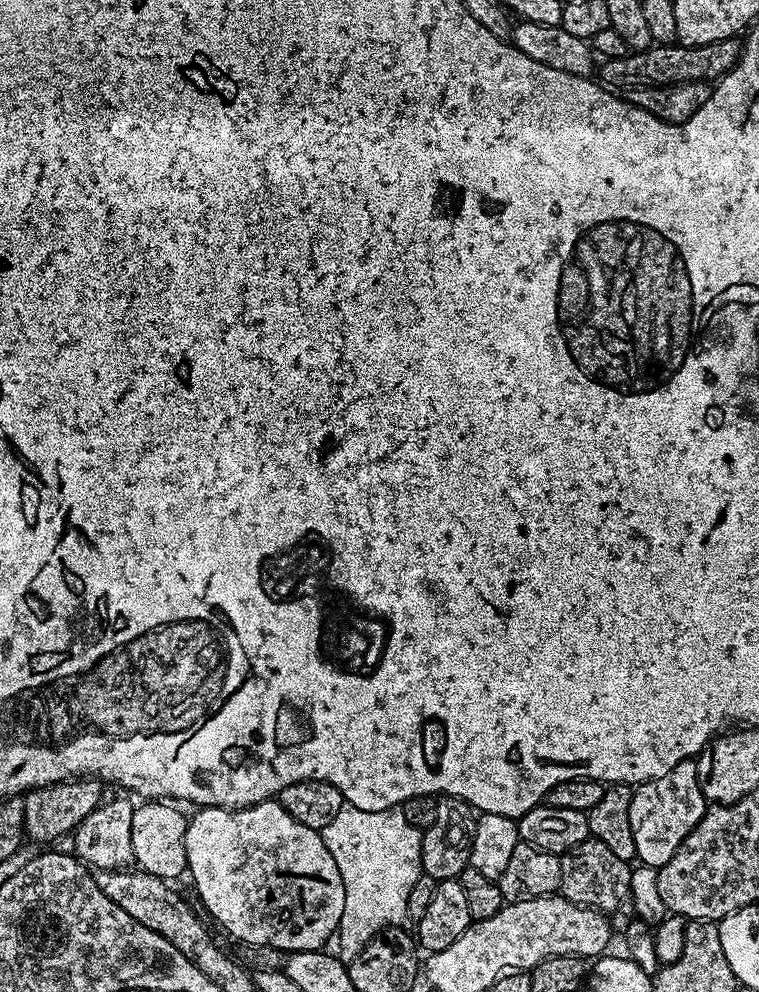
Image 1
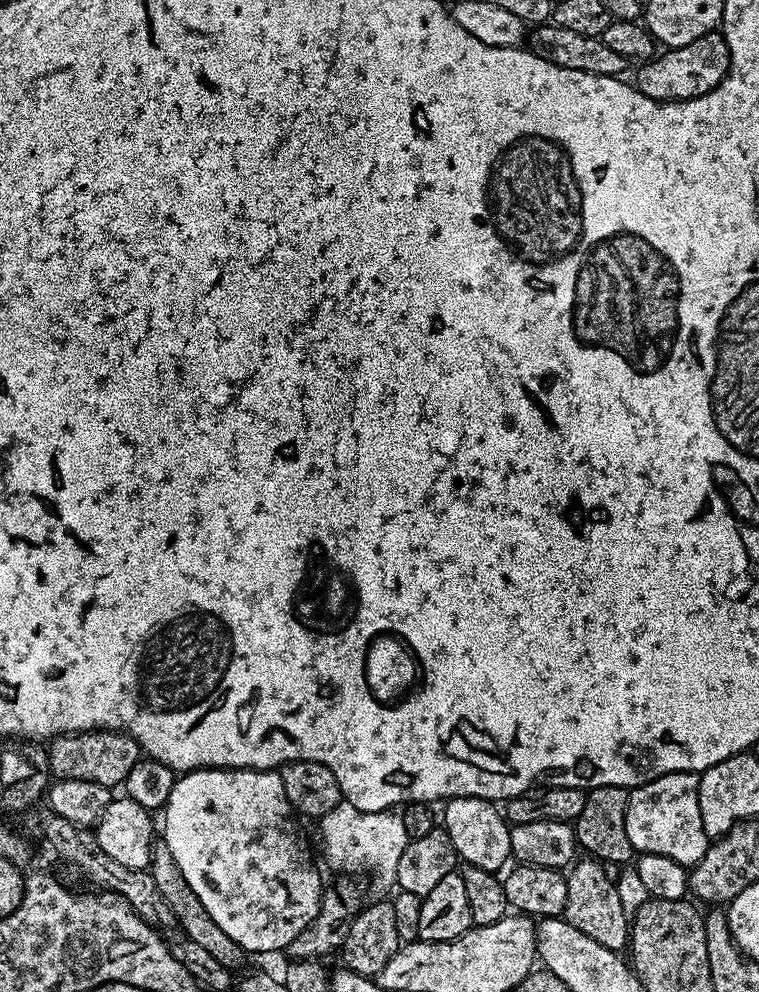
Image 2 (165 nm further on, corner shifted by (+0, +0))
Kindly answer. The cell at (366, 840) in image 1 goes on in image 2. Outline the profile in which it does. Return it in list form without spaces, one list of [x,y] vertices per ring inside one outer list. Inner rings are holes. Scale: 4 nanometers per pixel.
[[[341,802],[330,814],[319,817],[320,840],[324,843],[324,856],[336,874],[369,872],[376,888],[393,887],[396,884],[398,862],[402,850],[408,845],[408,835],[403,815],[399,811],[367,812],[358,810],[347,802]]]

